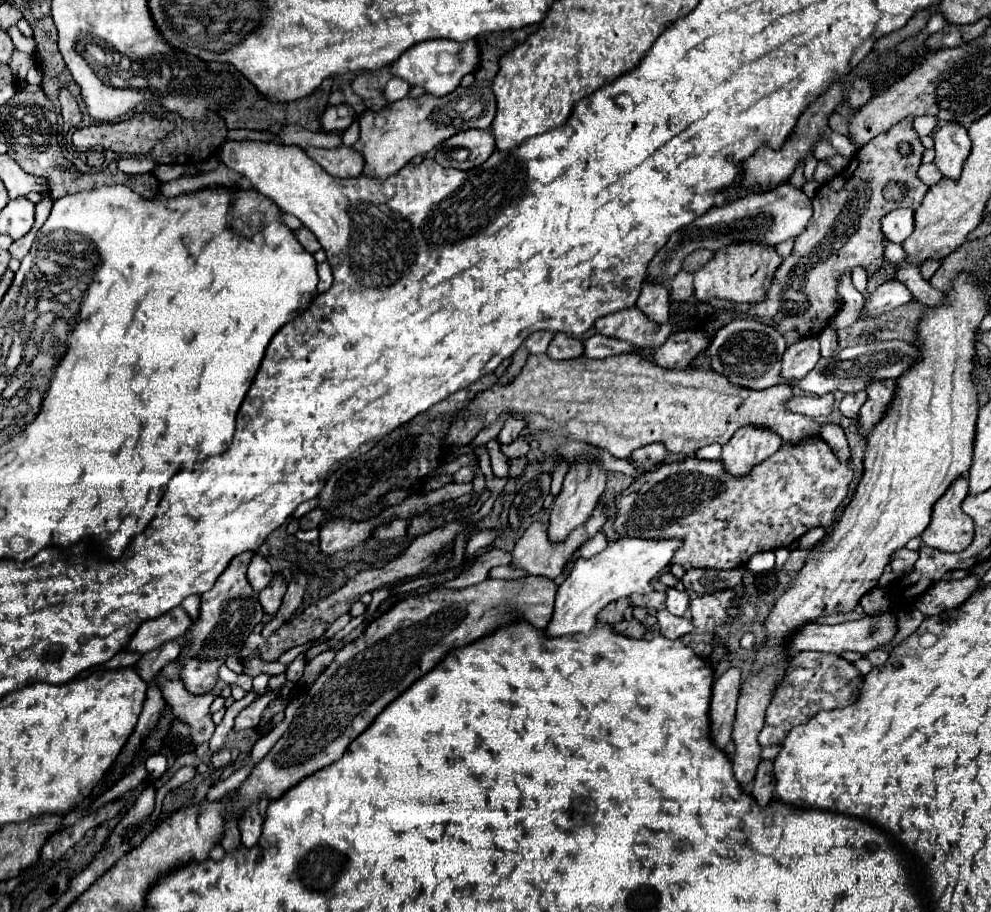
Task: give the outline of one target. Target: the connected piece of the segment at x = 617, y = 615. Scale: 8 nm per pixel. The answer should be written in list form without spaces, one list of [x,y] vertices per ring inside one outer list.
[[[621,598],[621,600],[617,600],[617,602],[611,602],[611,604],[607,604],[607,608],[605,610],[601,610],[599,612],[599,622],[607,622],[607,624],[617,624],[621,618],[623,618],[623,612],[625,612],[625,608],[629,608],[631,606],[631,600],[629,598]]]

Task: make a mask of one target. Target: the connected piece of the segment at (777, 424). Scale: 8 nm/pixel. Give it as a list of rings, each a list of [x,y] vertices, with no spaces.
[[[531,354],[521,374],[507,386],[495,384],[493,388],[477,394],[475,400],[459,414],[459,418],[485,418],[485,426],[491,426],[497,416],[509,410],[513,416],[521,414],[527,426],[541,438],[541,450],[551,454],[555,446],[567,440],[579,440],[603,450],[609,450],[617,458],[629,458],[633,450],[647,444],[663,444],[669,452],[679,456],[695,456],[695,452],[707,444],[727,444],[731,436],[743,426],[759,426],[781,436],[783,444],[799,444],[805,438],[819,436],[819,422],[809,416],[791,412],[787,402],[793,398],[789,386],[773,386],[769,390],[749,390],[731,386],[723,376],[707,370],[671,370],[653,364],[641,354],[621,354],[619,358],[575,358],[575,360],[551,360],[547,354]]]

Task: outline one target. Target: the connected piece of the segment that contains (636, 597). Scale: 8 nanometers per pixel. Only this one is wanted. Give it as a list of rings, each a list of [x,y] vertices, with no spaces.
[[[661,584],[661,588],[659,588],[659,590],[655,590],[655,592],[651,592],[651,594],[633,594],[633,596],[631,596],[631,600],[633,600],[633,604],[637,604],[637,606],[645,606],[645,608],[661,610],[661,608],[663,608],[665,590],[667,590],[667,586],[663,586],[663,584]]]

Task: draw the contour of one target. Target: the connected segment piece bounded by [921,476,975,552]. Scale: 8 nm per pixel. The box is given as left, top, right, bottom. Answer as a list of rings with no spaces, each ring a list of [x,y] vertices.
[[[957,478],[949,490],[933,506],[931,524],[921,534],[925,546],[941,552],[961,552],[973,540],[973,520],[961,510],[961,502],[967,496],[967,478]]]

